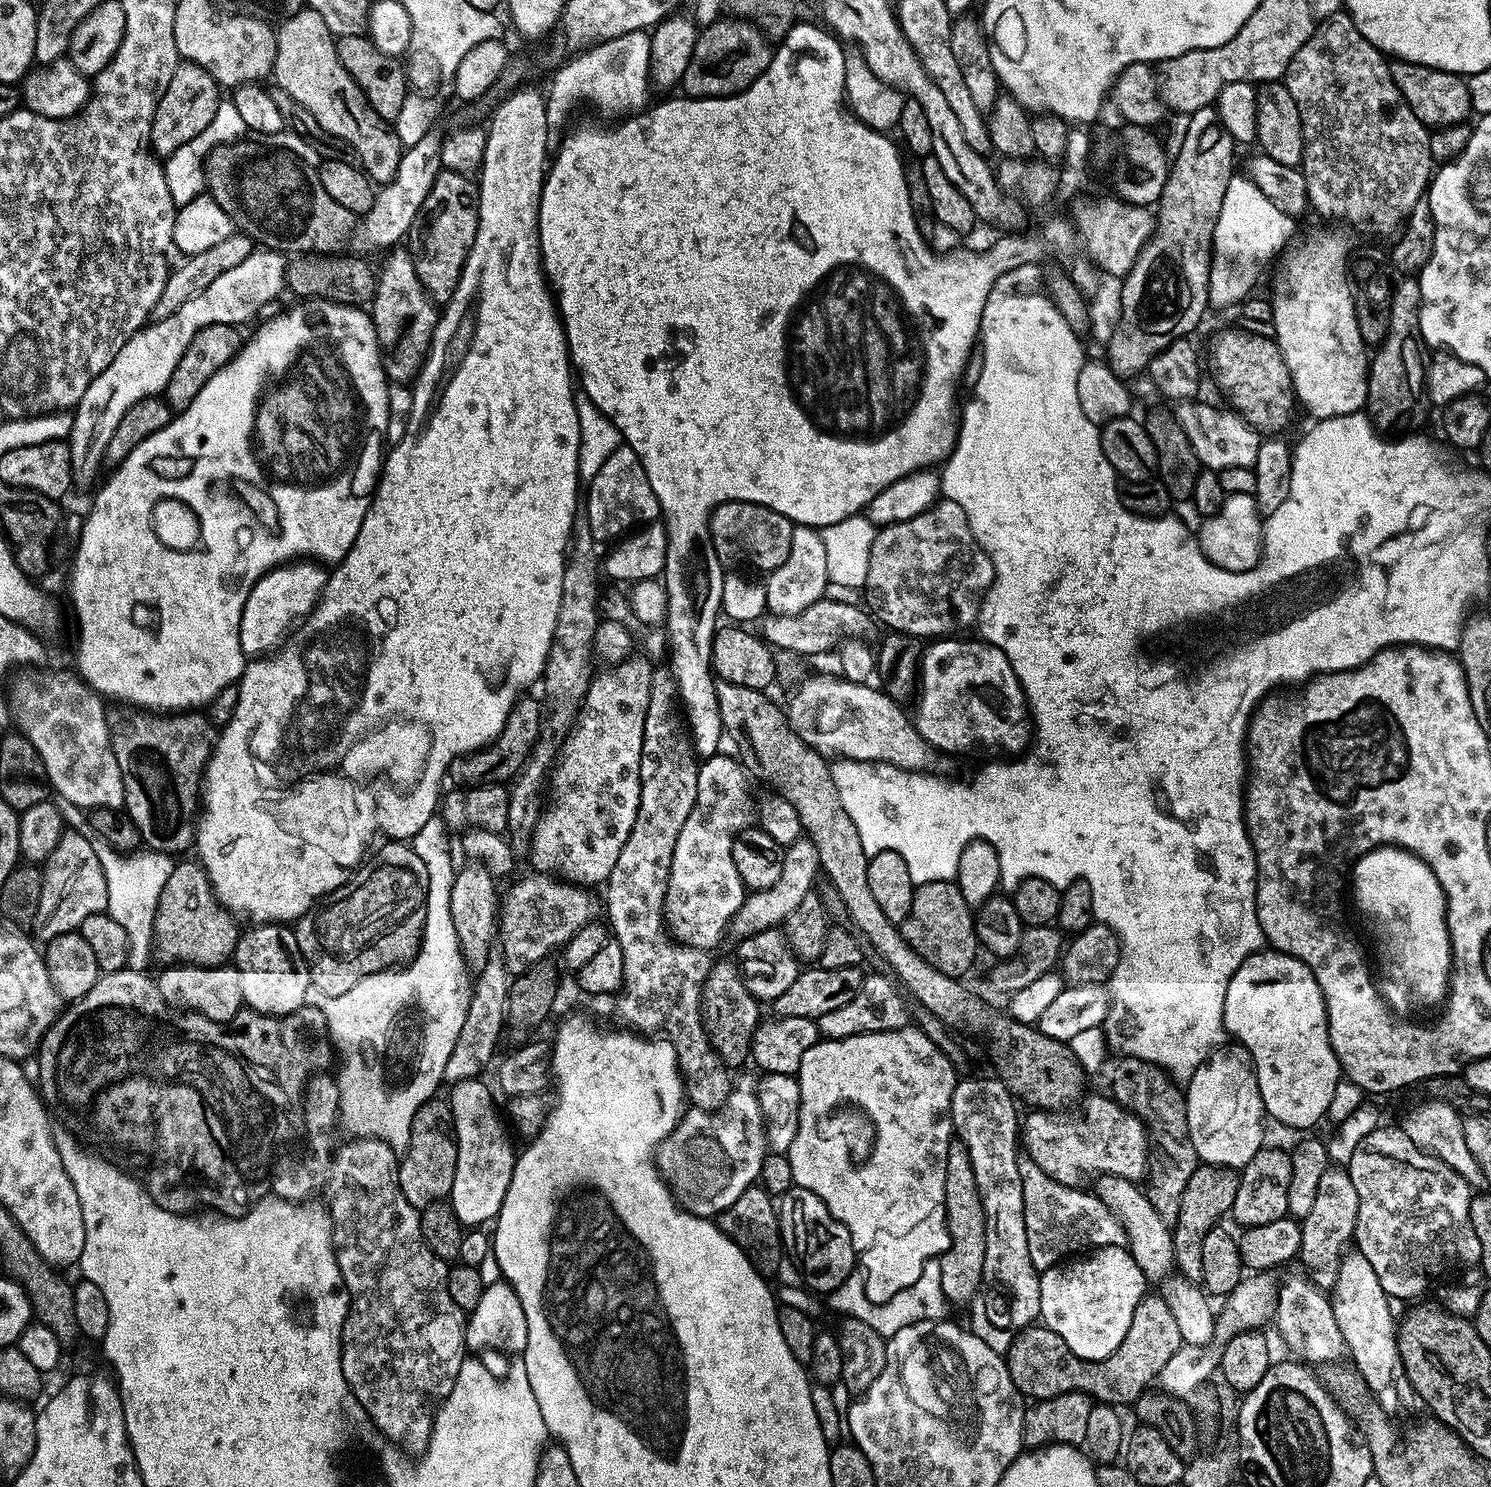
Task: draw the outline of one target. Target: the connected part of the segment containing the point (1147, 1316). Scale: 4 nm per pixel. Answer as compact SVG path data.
M1156 1294L1145 1295L1144 1299L1140 1301L1138 1310L1134 1310L1130 1330L1126 1330L1126 1338L1122 1338L1122 1346L1118 1346L1118 1350L1114 1350L1114 1354L1110 1354L1104 1360L1078 1359L1075 1354L1069 1352L1068 1347L1062 1342L1062 1338L1058 1338L1058 1334L1054 1334L1050 1329L1043 1326L1029 1326L1017 1331L1014 1336L1014 1352L1024 1356L1028 1352L1028 1348L1032 1348L1033 1358L1041 1360L1045 1370L1052 1375L1048 1380L1049 1386L1052 1387L1049 1389L1060 1390L1067 1386L1069 1389L1084 1392L1087 1396L1091 1396L1093 1401L1113 1406L1121 1406L1120 1404L1135 1405L1136 1399L1143 1392L1149 1391L1151 1384L1148 1383L1159 1377L1166 1362L1169 1362L1174 1352L1178 1351L1181 1345L1178 1325L1174 1323L1174 1314L1170 1314L1170 1306L1166 1306L1166 1302Z

